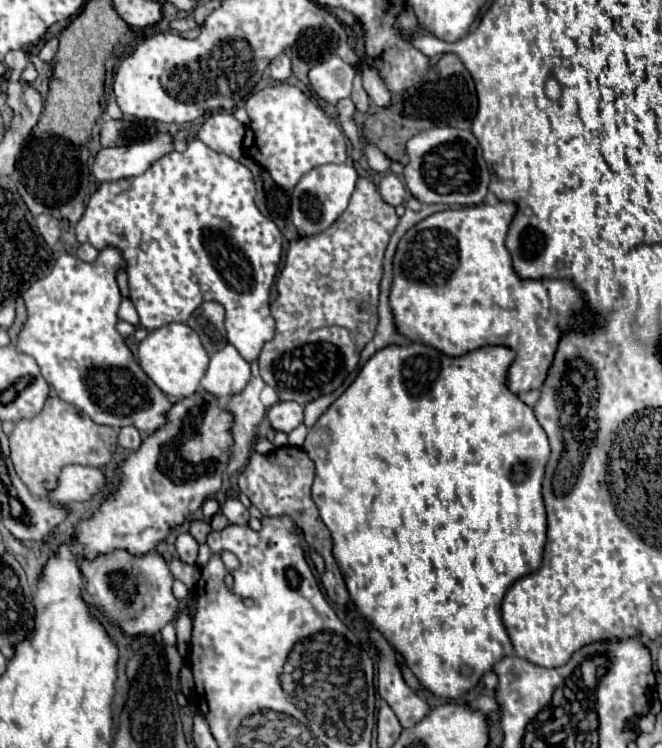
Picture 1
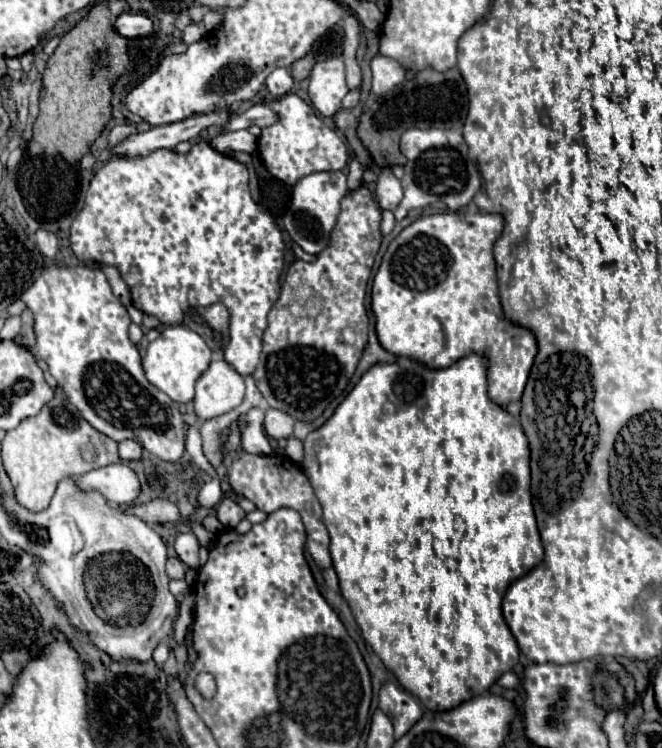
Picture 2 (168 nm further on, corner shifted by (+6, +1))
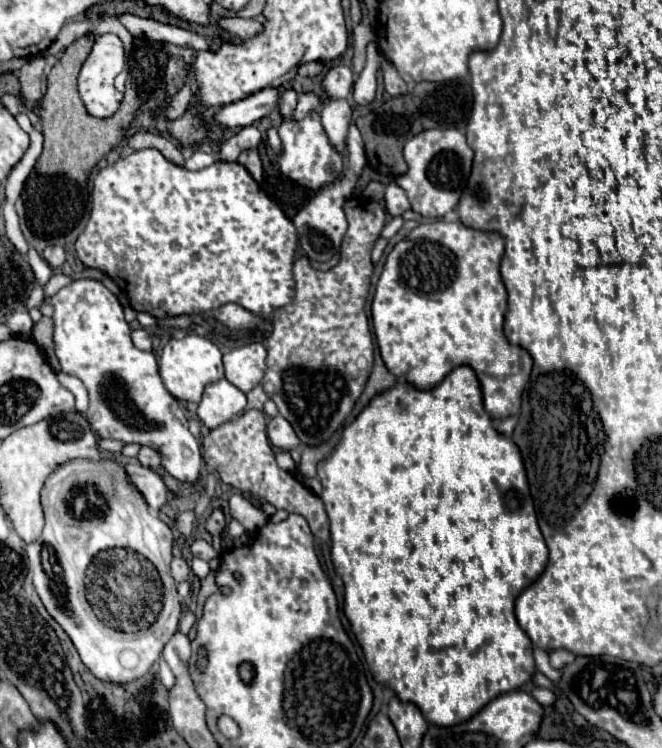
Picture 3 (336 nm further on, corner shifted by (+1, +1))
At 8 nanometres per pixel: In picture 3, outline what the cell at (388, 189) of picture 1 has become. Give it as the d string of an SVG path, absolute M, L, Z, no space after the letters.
M388 183L386 185L386 195L384 195L384 203L386 203L386 211L394 217L394 215L402 215L406 209L410 209L410 201L404 193L404 189L398 183Z

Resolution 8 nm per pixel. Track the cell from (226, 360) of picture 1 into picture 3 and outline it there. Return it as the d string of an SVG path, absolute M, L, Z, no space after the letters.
M220 379L214 381L212 385L206 385L204 397L198 405L198 417L206 427L214 429L230 421L240 411L244 411L244 407L246 407L246 393L234 387L228 379Z

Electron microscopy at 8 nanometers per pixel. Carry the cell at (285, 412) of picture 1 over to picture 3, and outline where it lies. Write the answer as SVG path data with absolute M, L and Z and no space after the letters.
M280 415L270 419L270 423L268 423L268 439L270 439L270 443L274 447L286 449L286 451L290 451L290 449L300 445L300 439L296 437L292 425L284 417L280 417Z

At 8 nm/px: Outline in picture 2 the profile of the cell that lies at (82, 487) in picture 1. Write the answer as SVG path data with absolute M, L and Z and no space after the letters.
M115 463L103 469L93 469L77 477L79 489L95 489L113 505L133 505L141 493L141 481L137 473L125 465Z

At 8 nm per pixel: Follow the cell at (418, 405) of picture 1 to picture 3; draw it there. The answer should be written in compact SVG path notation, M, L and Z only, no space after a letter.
M470 365L456 367L446 375L444 381L440 381L432 389L418 389L408 381L398 381L388 391L372 397L370 403L358 413L358 417L342 429L342 437L334 447L332 455L318 463L318 479L322 483L320 497L330 517L332 563L336 567L336 573L342 577L346 591L344 615L352 625L352 631L364 651L366 663L374 673L376 681L390 685L400 697L400 701L416 703L424 713L426 721L440 727L450 727L468 721L494 697L514 691L522 683L530 681L532 673L536 671L532 643L514 617L514 599L544 571L548 563L548 547L536 521L536 511L530 497L520 449L510 437L494 429L492 417L486 413L482 403L480 381Z

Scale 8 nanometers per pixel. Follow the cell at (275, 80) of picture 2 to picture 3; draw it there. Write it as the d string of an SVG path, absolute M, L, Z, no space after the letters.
M284 87L282 93L280 93L280 113L284 119L290 119L294 107L296 107L296 101L298 101L298 93L292 89L292 87Z

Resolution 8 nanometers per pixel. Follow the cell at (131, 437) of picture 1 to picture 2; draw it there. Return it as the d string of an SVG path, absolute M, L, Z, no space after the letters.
M121 441L119 443L119 455L123 461L133 461L133 459L141 459L143 447L135 441Z

